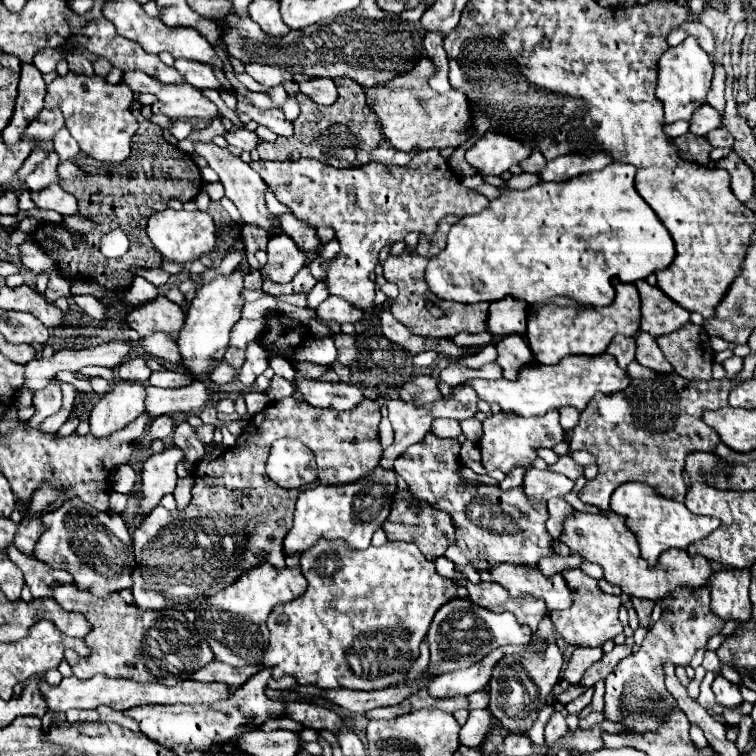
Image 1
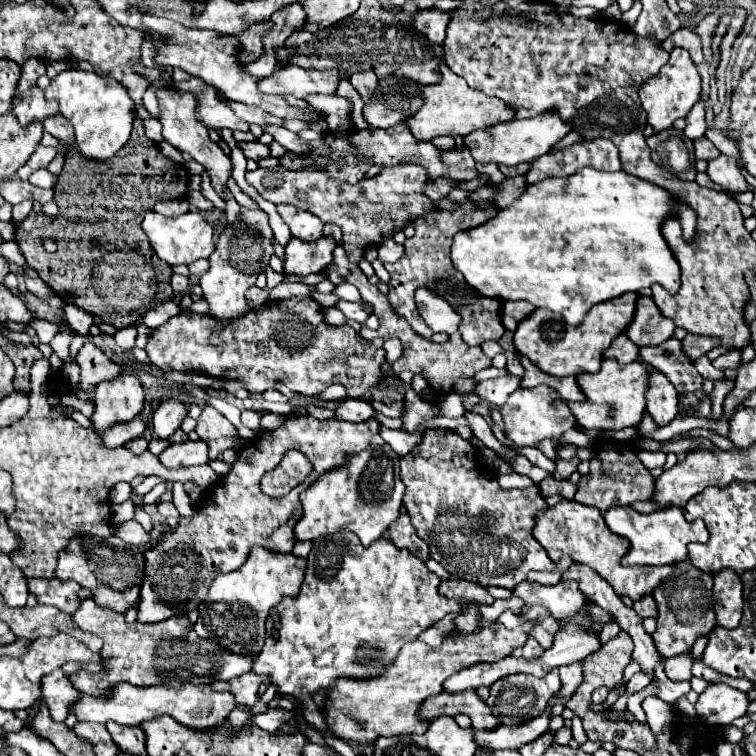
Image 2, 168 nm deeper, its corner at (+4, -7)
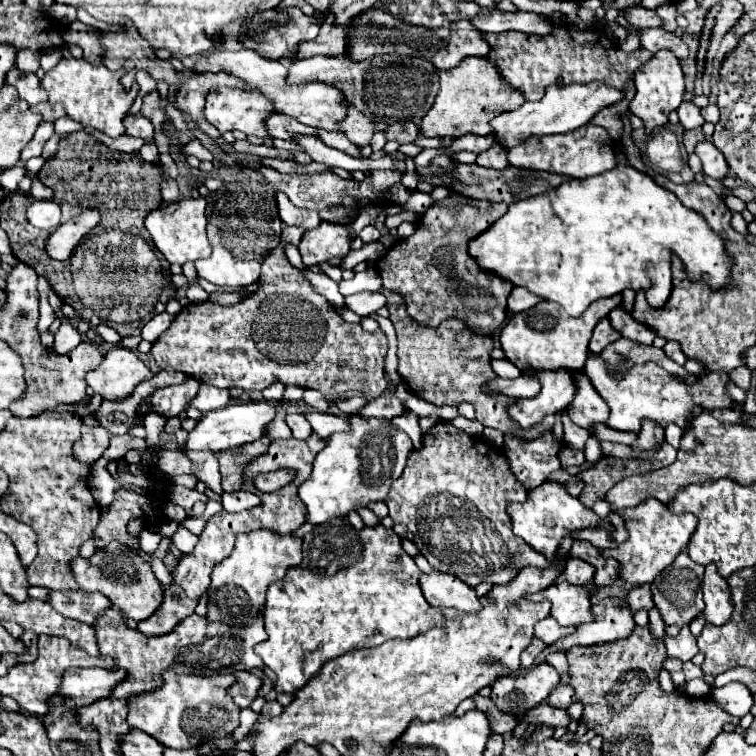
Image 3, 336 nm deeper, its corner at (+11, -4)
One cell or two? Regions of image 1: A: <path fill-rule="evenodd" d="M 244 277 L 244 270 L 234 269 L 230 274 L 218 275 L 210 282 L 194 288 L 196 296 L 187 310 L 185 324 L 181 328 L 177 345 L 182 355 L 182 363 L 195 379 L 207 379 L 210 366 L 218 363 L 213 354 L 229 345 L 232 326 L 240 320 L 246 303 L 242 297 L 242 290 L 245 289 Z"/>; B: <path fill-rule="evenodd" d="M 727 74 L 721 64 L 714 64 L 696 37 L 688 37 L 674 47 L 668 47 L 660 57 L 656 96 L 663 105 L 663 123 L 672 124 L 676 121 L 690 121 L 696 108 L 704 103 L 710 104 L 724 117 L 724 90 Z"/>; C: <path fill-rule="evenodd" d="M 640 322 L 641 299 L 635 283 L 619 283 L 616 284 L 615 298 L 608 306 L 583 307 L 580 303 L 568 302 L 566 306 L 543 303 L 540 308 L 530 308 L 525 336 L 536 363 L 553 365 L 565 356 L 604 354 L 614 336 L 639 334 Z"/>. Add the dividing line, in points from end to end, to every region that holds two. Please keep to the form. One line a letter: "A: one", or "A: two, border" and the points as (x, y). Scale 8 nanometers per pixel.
A: one
B: two, border (714, 64), (712, 66), (713, 72), (710, 87), (705, 96), (706, 102)
C: one

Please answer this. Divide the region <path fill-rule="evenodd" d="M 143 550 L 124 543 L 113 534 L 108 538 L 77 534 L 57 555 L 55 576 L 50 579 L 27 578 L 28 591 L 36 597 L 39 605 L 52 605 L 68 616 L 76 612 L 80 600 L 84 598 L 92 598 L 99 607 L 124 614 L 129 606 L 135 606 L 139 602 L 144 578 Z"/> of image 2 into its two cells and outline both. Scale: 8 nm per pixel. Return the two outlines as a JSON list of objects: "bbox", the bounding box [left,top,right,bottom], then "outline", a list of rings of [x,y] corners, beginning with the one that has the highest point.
[{"bbox":[55,534,144,614],"outline":[[[77,534],[57,555],[55,577],[76,581],[80,587],[92,592],[92,600],[96,605],[124,614],[129,606],[135,606],[139,602],[144,578],[143,550],[135,545],[124,543],[113,534],[108,538]]]},{"bbox":[27,576,93,616],"outline":[[[55,576],[50,579],[27,578],[27,586],[39,605],[52,605],[68,616],[76,612],[80,600],[93,597],[89,589],[83,589],[76,581],[62,580]]]}]

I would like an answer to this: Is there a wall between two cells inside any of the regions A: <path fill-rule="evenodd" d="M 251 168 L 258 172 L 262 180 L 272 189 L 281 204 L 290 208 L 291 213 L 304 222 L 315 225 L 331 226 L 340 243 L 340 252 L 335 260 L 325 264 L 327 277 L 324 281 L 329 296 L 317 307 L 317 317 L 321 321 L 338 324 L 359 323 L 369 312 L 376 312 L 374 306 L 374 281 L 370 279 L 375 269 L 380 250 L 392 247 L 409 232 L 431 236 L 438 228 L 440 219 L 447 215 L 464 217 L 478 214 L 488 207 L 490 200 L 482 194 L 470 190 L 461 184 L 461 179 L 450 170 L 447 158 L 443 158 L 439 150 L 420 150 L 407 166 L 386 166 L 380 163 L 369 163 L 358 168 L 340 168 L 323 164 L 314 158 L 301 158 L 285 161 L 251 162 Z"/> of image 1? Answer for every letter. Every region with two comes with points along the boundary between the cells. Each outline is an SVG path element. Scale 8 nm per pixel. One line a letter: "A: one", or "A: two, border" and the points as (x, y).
A: two, border (330, 295), (339, 295), (360, 307), (366, 313)

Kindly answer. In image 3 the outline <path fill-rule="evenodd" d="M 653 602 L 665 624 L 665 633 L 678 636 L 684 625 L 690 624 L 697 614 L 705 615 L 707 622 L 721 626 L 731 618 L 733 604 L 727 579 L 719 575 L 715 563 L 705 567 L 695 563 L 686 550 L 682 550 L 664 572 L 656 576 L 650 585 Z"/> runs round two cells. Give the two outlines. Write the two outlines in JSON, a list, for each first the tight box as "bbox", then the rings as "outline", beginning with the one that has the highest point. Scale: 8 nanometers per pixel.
[{"bbox":[651,550,705,636],"outline":[[[682,550],[670,566],[664,572],[656,576],[656,580],[651,583],[651,593],[653,602],[659,610],[665,624],[665,633],[669,636],[678,636],[684,625],[690,624],[691,620],[701,614],[705,609],[704,594],[702,591],[702,581],[704,567],[695,563],[689,557],[686,550]]]},{"bbox":[702,563,733,626],"outline":[[[715,563],[704,567],[702,581],[705,609],[703,614],[707,622],[721,626],[731,618],[733,604],[727,579],[719,575]]]}]

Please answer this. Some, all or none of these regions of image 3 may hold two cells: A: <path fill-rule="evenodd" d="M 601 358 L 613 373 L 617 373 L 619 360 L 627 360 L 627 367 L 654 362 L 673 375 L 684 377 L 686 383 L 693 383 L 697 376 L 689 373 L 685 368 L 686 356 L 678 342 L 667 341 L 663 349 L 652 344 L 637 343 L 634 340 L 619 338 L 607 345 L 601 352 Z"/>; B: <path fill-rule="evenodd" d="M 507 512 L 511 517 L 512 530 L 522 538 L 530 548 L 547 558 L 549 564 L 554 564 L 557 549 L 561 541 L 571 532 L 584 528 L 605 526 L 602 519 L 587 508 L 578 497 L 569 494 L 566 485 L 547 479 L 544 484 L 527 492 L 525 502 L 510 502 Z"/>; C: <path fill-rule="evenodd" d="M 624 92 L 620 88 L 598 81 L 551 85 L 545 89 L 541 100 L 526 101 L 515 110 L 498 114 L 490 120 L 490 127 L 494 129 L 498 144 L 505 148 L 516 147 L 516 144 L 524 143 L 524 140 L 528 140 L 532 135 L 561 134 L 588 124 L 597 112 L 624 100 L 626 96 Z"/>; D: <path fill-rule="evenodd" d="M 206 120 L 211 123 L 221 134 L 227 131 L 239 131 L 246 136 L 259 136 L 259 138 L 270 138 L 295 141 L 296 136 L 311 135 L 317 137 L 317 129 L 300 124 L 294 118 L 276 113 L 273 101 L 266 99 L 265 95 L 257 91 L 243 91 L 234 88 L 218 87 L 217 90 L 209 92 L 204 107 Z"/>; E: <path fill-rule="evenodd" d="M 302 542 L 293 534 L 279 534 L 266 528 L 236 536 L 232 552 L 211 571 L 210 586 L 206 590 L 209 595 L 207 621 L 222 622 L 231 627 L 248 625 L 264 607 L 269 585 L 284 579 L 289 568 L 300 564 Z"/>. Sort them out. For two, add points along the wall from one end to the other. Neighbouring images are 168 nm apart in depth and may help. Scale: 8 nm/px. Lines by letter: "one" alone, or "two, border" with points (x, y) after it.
A: two, border (662, 349), (669, 358), (682, 366)
B: one
C: one
D: two, border (275, 113), (265, 121), (266, 130), (270, 136)
E: one

